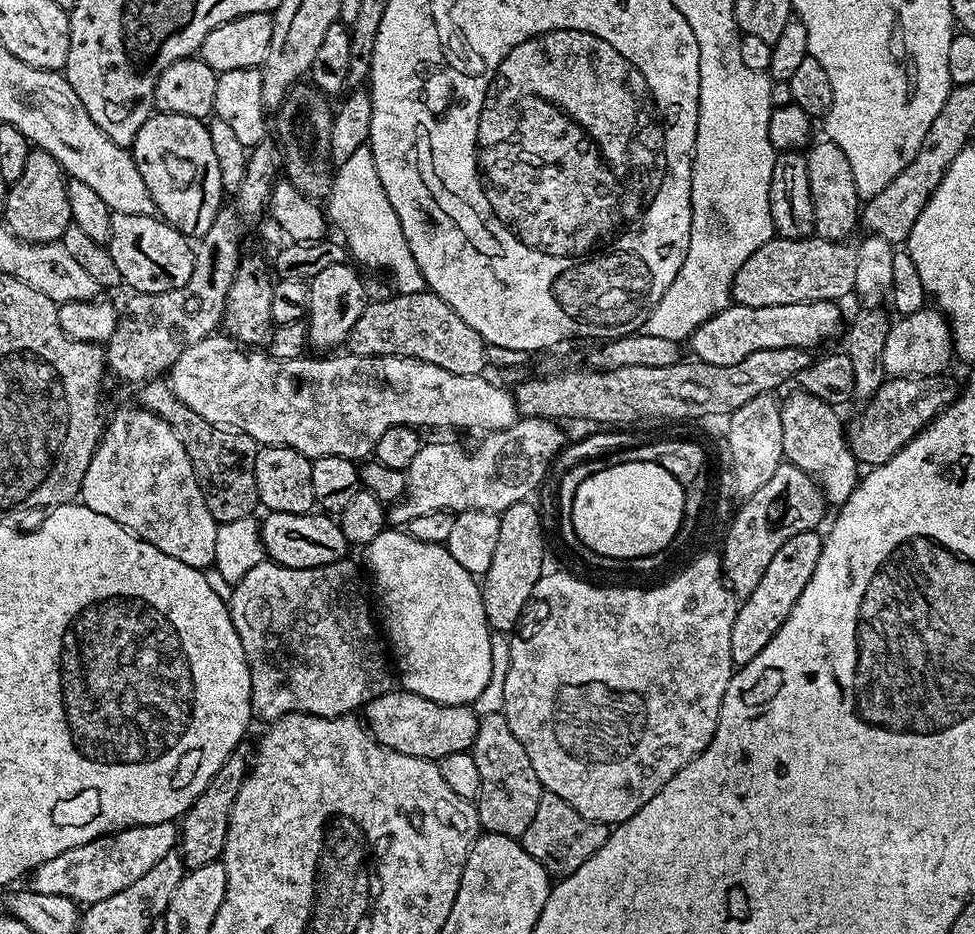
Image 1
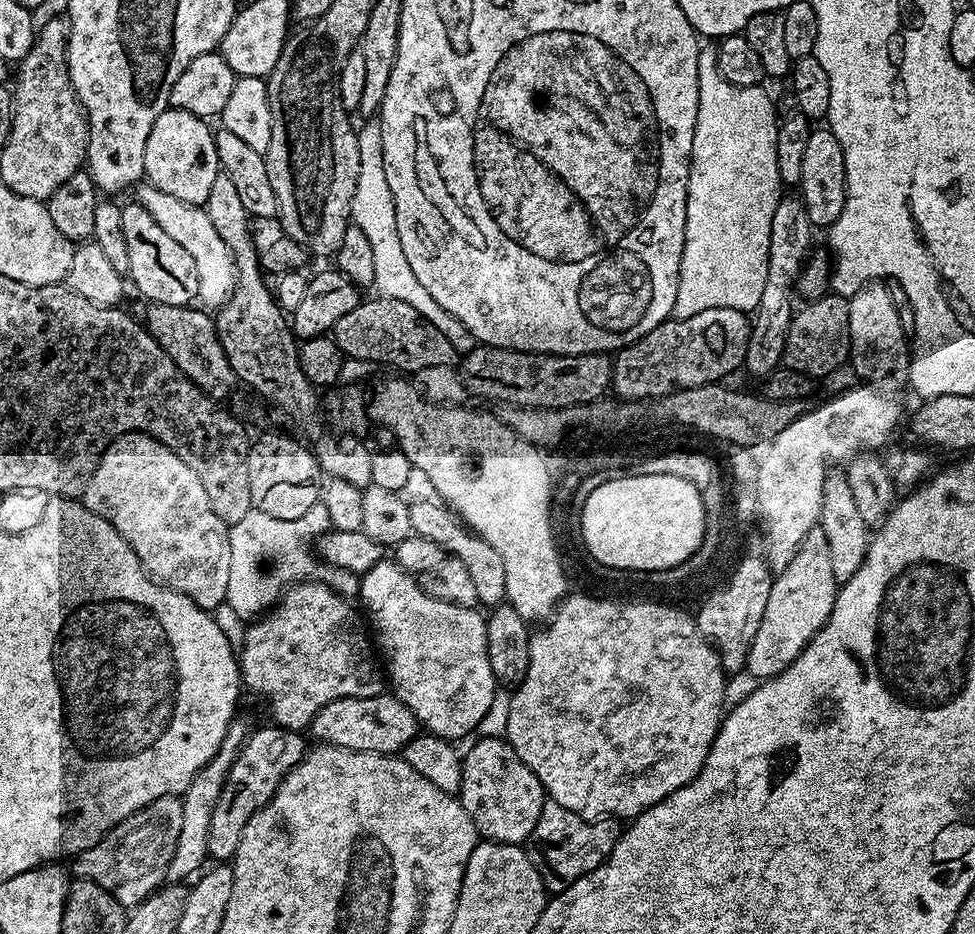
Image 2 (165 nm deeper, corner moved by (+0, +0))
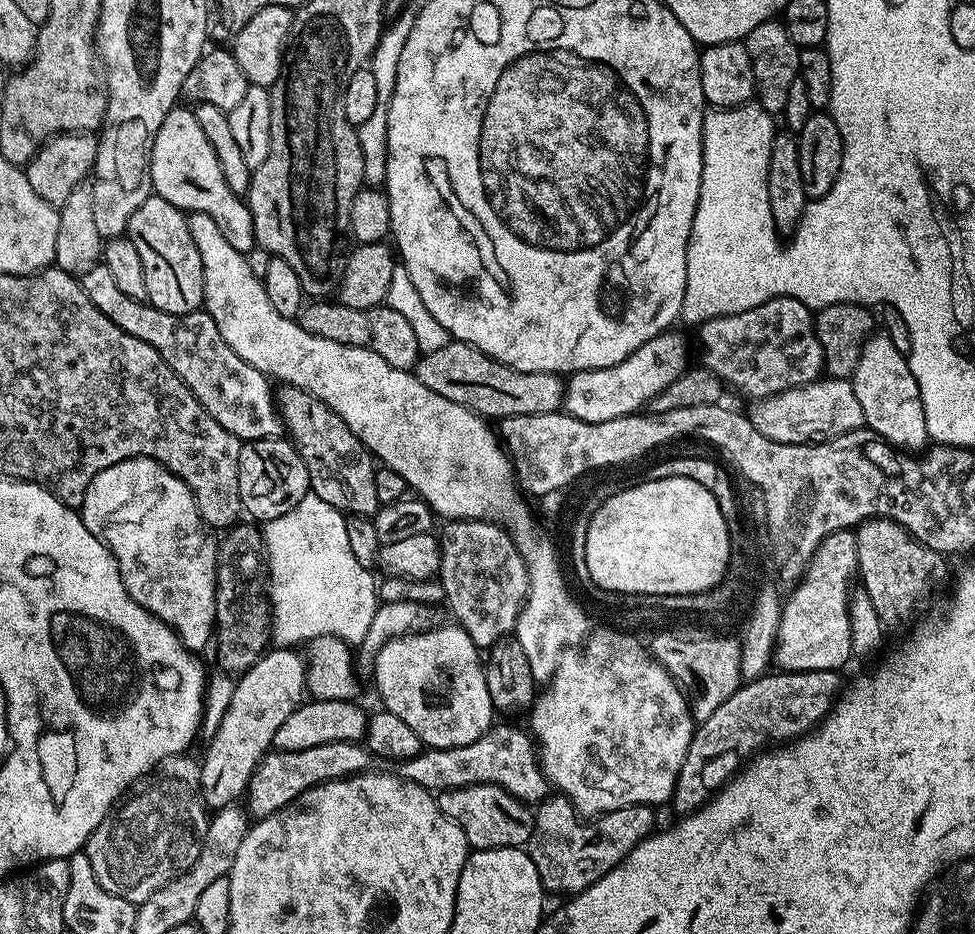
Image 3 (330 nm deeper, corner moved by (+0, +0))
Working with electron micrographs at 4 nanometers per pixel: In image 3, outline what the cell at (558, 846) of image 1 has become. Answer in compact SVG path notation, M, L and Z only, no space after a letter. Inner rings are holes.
M552 794L541 800L534 812L532 836L526 851L538 870L545 893L578 893L617 868L638 842L652 835L657 827L652 812L655 811L649 805L635 804L606 812L603 816L585 818L562 795Z

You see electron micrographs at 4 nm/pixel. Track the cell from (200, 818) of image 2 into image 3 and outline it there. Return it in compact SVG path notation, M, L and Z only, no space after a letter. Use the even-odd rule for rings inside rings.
M273 647L265 651L263 656L254 662L245 672L239 673L233 686L230 704L215 733L207 741L208 749L204 752L204 760L199 761L200 785L204 807L209 810L224 808L228 804L235 804L247 793L248 783L254 770L260 765L260 759L268 755L274 742L274 733L282 727L282 722L294 714L299 704L305 703L308 687L308 666L303 655L300 656L295 647Z

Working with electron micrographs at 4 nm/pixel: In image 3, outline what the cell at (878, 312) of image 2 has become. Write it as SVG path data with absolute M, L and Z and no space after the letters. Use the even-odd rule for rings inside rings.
M887 334L869 336L851 381L854 395L862 406L865 425L879 439L887 440L892 447L901 450L920 450L929 443L922 394L918 390L912 367L908 365L908 356L900 352L894 342L890 342Z

